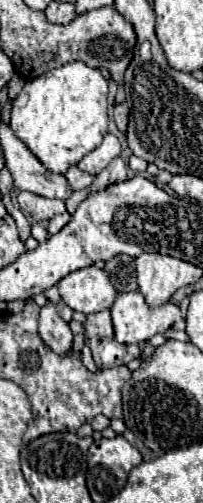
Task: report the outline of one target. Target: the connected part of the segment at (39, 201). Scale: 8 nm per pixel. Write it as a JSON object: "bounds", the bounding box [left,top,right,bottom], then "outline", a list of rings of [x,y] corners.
{"bounds":[17,192,65,222],"outline":[[[21,192],[17,196],[21,210],[31,216],[35,222],[45,222],[51,220],[55,214],[63,214],[65,212],[65,202],[63,200],[51,200],[51,198],[43,198],[31,192]]]}

